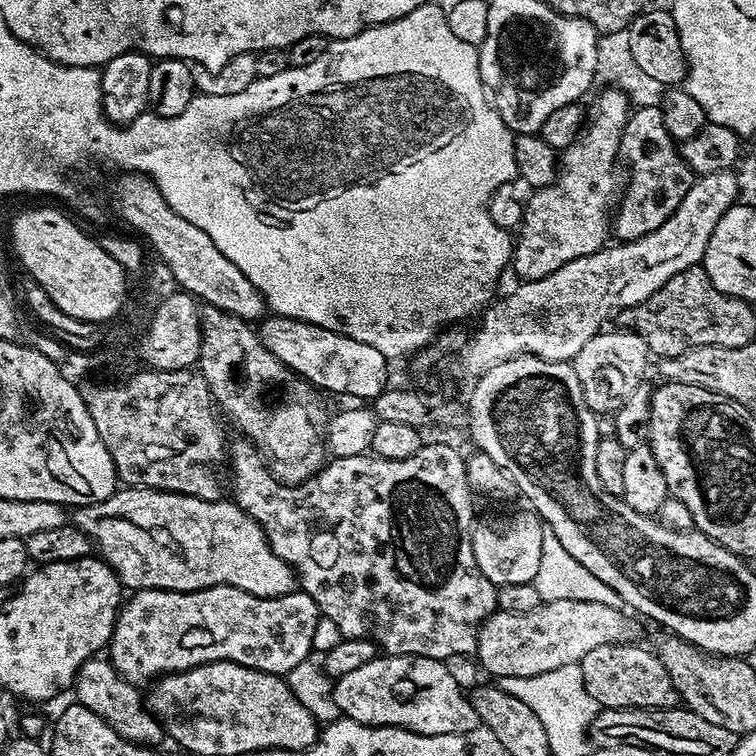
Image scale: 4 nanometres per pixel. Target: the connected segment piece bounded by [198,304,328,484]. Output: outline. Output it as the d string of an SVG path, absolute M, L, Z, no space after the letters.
M204 304L200 308L198 371L203 376L219 411L221 413L224 411L232 419L233 426L240 431L237 433L259 450L271 472L284 484L300 484L319 471L326 458L323 436L326 432L328 413L326 414L321 402L314 396L316 394L308 388L290 393L279 408L271 408L264 402L260 397L264 392L263 389L270 387L271 384L280 384L286 378L289 379L290 373L282 362L278 362L278 358L274 358L274 354L270 354L270 350L262 346L257 329L249 321Z

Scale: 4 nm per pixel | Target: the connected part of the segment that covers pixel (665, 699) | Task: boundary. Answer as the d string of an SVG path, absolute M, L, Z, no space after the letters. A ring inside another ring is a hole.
M636 642L607 644L590 650L579 663L584 686L590 697L605 708L675 708L678 697L655 651L639 648Z

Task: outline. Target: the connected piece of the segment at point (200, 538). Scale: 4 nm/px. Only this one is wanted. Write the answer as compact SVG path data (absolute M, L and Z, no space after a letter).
M124 486L102 502L77 507L71 513L70 520L71 523L75 524L77 528L81 528L90 537L99 559L115 570L116 577L120 579L121 585L128 590L153 588L154 590L193 592L194 590L202 590L210 586L234 586L238 590L246 590L246 594L254 594L262 598L272 598L274 596L284 596L287 592L293 591L298 584L296 573L292 571L291 566L286 562L282 562L282 558L278 558L278 554L274 554L274 550L270 550L270 542L266 538L264 531L258 526L258 522L254 522L254 518L250 518L250 514L246 514L235 502L228 498L203 500L202 498L194 498L193 496L178 494L177 492L163 492L153 488L130 488Z

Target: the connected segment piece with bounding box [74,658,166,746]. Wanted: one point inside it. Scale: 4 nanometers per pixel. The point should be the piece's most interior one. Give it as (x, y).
(121, 704)

